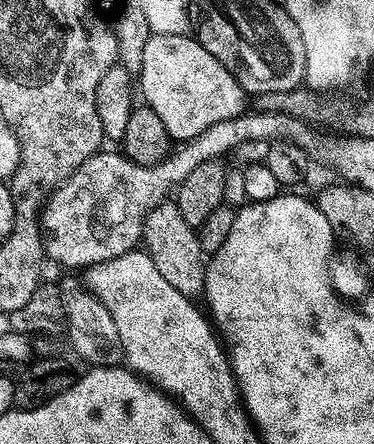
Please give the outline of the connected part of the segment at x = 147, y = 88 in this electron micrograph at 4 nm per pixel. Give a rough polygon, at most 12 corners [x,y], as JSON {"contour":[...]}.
{"contour":[[149,34],[140,91],[168,138],[246,111],[191,34]]}

